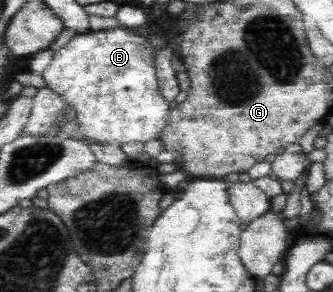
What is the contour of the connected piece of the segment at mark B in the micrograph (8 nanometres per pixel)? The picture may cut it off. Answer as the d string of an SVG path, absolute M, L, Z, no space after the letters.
M121 27L109 30L92 31L89 35L77 35L66 47L55 53L55 62L47 69L44 79L48 88L63 95L77 108L80 133L87 139L99 143L123 143L131 141L149 141L160 136L161 129L169 117L170 105L157 95L157 78L151 60L149 41L141 35Z

